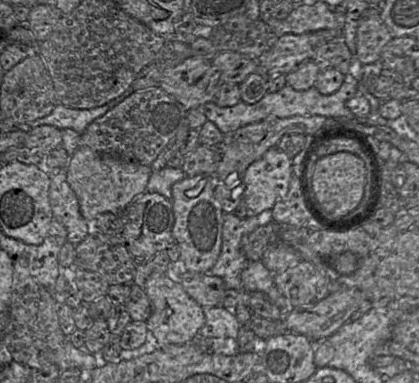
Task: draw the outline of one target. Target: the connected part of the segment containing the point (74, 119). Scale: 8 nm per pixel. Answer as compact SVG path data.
M129 87L119 97L111 100L103 106L92 109L73 109L62 104L58 104L49 115L32 121L22 127L31 129L41 125L51 125L60 130L69 128L79 134L82 134L90 123L104 115L134 92L136 91L134 91L132 87Z

